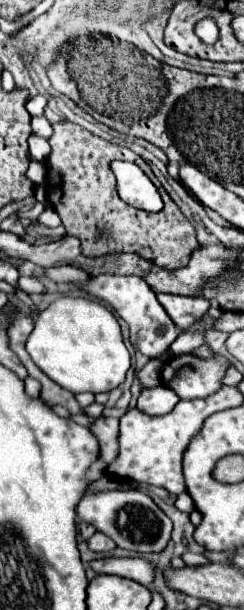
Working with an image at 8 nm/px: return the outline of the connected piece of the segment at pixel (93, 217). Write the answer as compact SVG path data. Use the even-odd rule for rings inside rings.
M55 122L53 124L53 138L51 138L51 156L47 160L47 168L51 172L59 174L59 188L61 188L61 198L53 200L53 208L59 214L65 230L69 236L75 236L81 240L81 254L87 258L99 258L111 252L133 252L139 254L141 258L157 264L159 268L165 270L177 270L189 264L189 256L195 252L199 246L195 228L191 222L181 214L181 210L175 206L175 202L165 194L165 188L161 182L155 178L151 172L149 164L129 148L117 146L113 142L107 142L89 130L85 130L79 124L73 122ZM113 160L133 160L139 164L149 178L157 184L165 206L161 212L145 212L137 210L129 204L125 204L117 196L115 188L115 176L109 168ZM105 228L109 230L109 240L99 240L95 234Z

